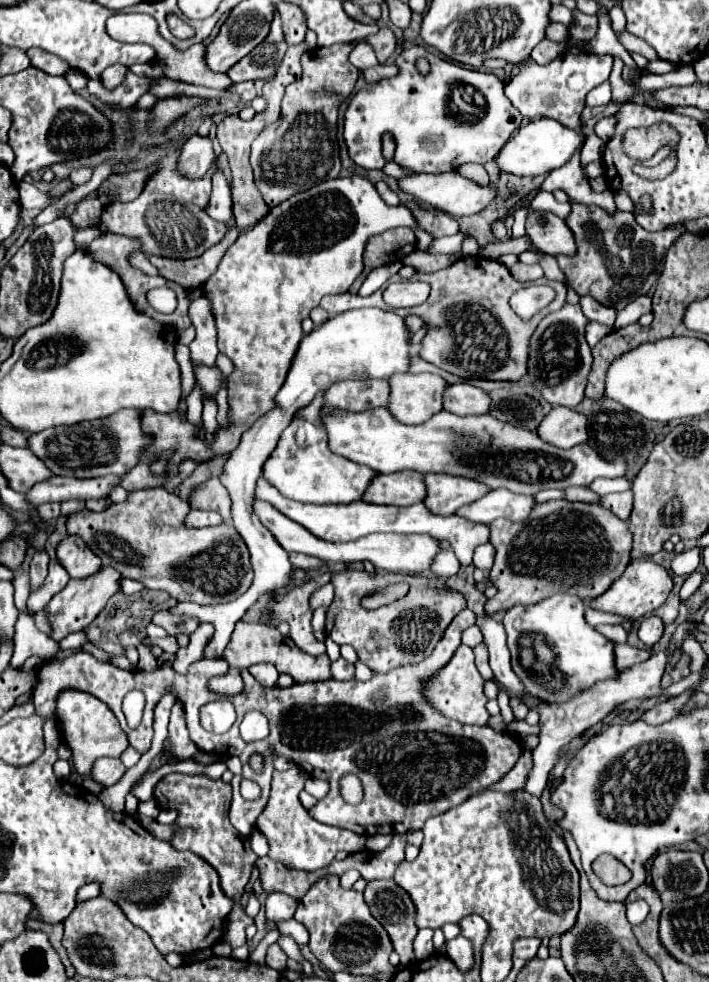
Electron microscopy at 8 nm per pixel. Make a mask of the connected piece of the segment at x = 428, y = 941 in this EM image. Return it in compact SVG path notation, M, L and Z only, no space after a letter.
M420 929L414 941L414 951L416 951L416 959L428 959L430 955L436 953L434 945L432 945L432 929Z

